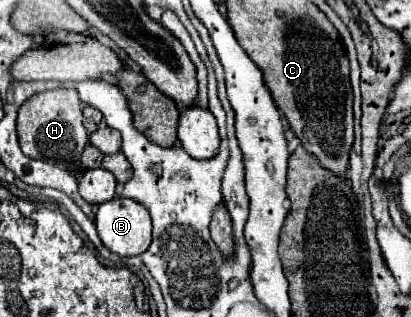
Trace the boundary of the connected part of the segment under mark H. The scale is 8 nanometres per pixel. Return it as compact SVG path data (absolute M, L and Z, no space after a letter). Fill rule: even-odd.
M53 89L27 99L17 117L17 135L21 151L31 159L41 159L67 169L75 177L85 171L81 151L87 145L87 131L81 123L81 101L75 89Z

